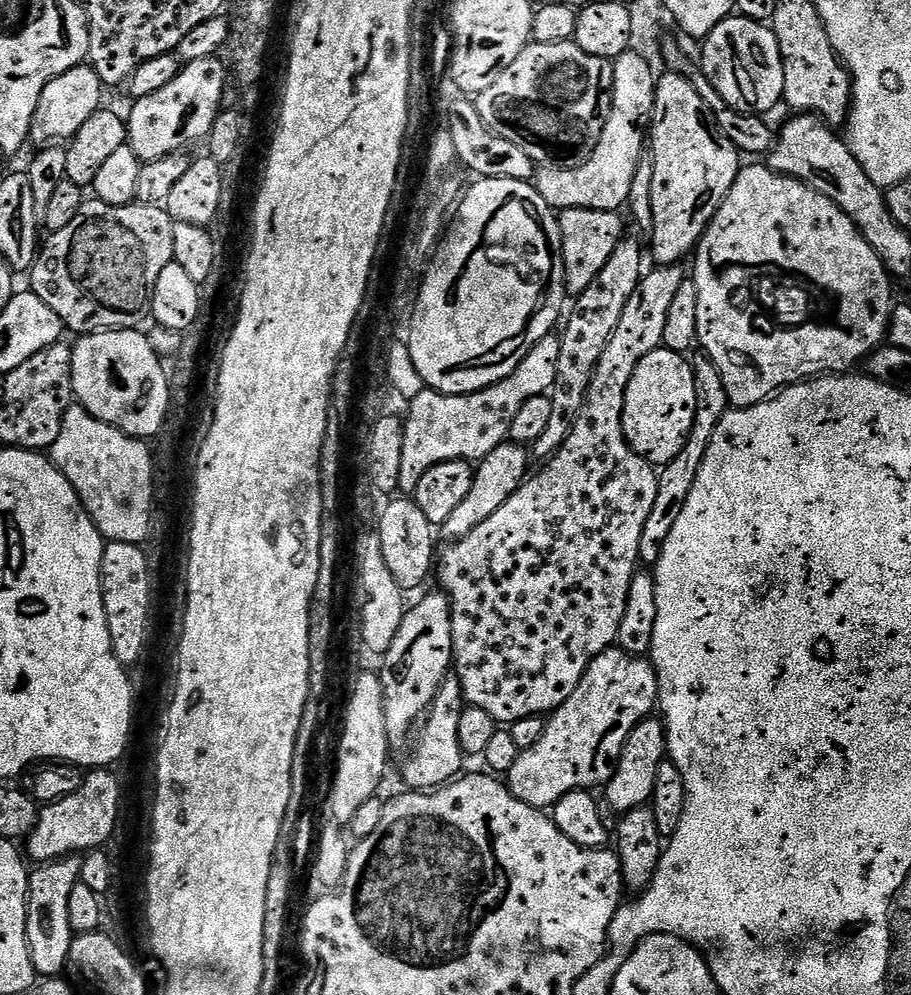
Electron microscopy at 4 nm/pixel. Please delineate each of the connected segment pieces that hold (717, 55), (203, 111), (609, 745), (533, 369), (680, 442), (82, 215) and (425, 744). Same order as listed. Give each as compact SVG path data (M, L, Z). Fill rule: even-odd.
M733 14L702 41L702 71L718 94L735 112L768 114L784 99L784 63L776 35L767 23Z
M216 56L187 61L174 78L174 82L166 82L166 86L162 86L162 90L154 90L154 94L141 96L133 103L136 105L133 106L132 113L127 113L126 116L127 147L134 150L134 154L140 161L166 158L175 152L191 149L191 144L196 144L199 140L200 143L207 141L210 126L214 126L214 122L222 110L223 104L220 103L224 100L224 68L226 72L225 61L223 64Z
M618 646L595 656L586 674L582 674L582 682L578 682L578 690L547 717L538 742L523 749L506 773L506 783L514 798L548 810L562 794L607 785L622 746L630 738L630 730L657 711L659 698L656 665L651 659L631 656Z
M559 335L542 338L518 362L518 366L497 384L486 386L465 396L447 396L441 392L425 390L413 398L404 420L402 442L402 474L399 491L415 493L418 478L426 474L430 466L443 460L466 460L479 462L490 450L509 439L510 422L518 415L518 409L529 398L545 395L554 386L554 374L558 371Z
M663 346L646 354L638 362L630 386L626 386L624 433L629 446L649 464L666 465L686 446L695 413L694 374L689 357Z
M88 198L85 199L82 210L78 210L78 215L63 230L51 233L47 238L49 240L45 244L43 241L42 247L37 251L36 261L30 269L30 277L32 276L30 290L38 298L42 298L42 302L46 302L46 306L50 306L50 310L54 310L58 314L58 318L69 333L87 334L89 332L102 332L109 328L136 328L144 319L146 321L149 319L154 282L158 282L162 270L166 270L166 266L173 263L174 260L174 221L167 207L159 204L138 204L135 202L122 206L110 206L101 200Z
M454 678L443 680L411 741L411 744L413 743L412 753L409 754L408 761L404 764L403 787L405 789L431 790L439 788L441 784L447 784L461 775L460 767L466 763L466 757L458 742L458 722L462 719L462 710L465 707L466 701L460 689L460 683Z

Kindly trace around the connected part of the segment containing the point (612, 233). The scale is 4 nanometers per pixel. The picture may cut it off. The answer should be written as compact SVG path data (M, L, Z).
M566 208L559 213L562 234L562 258L564 259L564 287L569 297L575 298L598 278L602 266L610 262L610 254L618 246L626 228L616 212L603 212L589 208Z

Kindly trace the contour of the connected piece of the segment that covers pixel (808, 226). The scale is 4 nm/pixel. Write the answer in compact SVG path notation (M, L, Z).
M748 162L741 167L739 174L734 178L734 186L730 186L730 190L726 194L726 198L720 203L719 210L712 216L712 221L708 223L704 230L704 236L694 253L694 261L696 265L693 266L692 272L690 268L690 279L696 283L698 290L698 334L696 339L703 355L709 356L714 362L714 366L722 374L722 386L726 386L726 394L728 395L728 403L732 408L749 408L755 404L761 404L762 401L769 399L773 394L785 389L789 384L799 384L800 381L809 378L815 378L821 374L844 374L852 368L856 363L867 361L868 356L875 352L877 348L885 343L888 335L888 323L892 317L892 310L894 307L894 299L892 300L892 284L894 284L893 277L888 275L884 268L882 258L878 258L878 254L874 250L874 246L870 246L870 242L866 242L866 238L858 230L858 226L854 226L854 222L850 217L843 212L838 206L834 206L834 202L830 202L830 198L826 198L822 194L818 194L816 188L811 188L809 184L802 183L801 180L796 180L792 176L783 176L781 172L776 172L774 169L768 167L764 162Z

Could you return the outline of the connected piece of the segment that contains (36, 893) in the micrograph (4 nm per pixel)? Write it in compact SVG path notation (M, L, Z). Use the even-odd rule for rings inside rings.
M79 855L63 856L60 860L40 862L28 874L28 905L26 906L26 938L32 965L44 978L56 978L68 966L68 955L74 935L70 926L70 914L66 914L66 902L70 890L80 883Z

